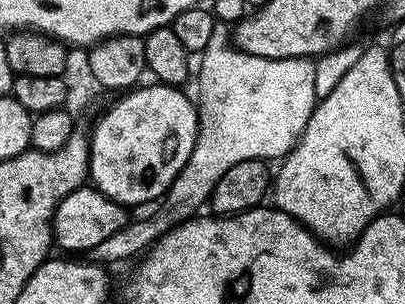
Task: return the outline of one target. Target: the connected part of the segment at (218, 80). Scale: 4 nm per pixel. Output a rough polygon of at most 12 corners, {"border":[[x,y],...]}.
{"border":[[211,36],[197,139],[169,203],[87,252],[144,255],[243,160],[284,159],[319,101],[314,59]]}

